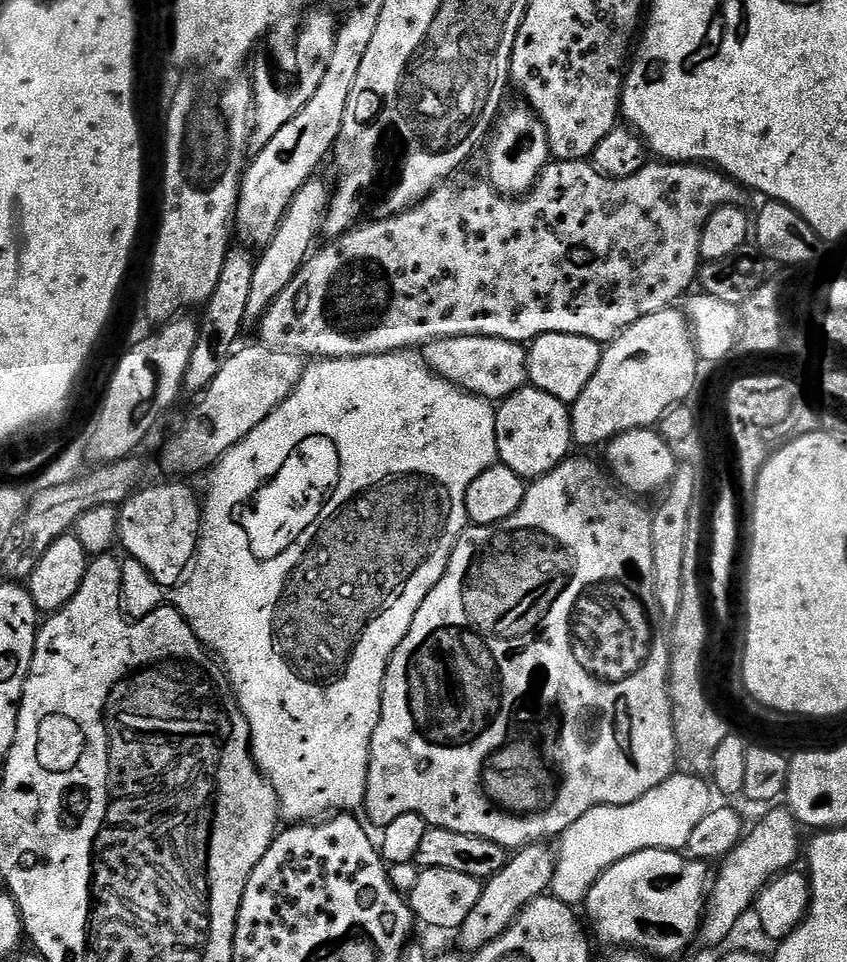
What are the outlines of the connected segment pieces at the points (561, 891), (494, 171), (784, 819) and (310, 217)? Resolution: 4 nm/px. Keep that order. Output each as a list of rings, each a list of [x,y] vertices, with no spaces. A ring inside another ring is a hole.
[[[674,774],[666,778],[666,782],[654,786],[649,792],[642,794],[642,798],[629,804],[622,806],[601,804],[599,808],[591,808],[586,814],[582,814],[582,818],[578,818],[578,822],[569,826],[558,840],[560,848],[558,847],[556,852],[556,869],[550,889],[551,895],[557,896],[564,904],[583,905],[587,901],[588,891],[594,886],[598,877],[622,858],[651,848],[687,849],[694,826],[698,825],[698,822],[701,822],[714,807],[712,801],[714,792],[707,779],[691,774],[680,775]]]
[[[527,106],[501,111],[486,140],[488,148],[487,183],[501,196],[522,198],[536,184],[536,179],[550,162],[548,135],[536,113]]]
[[[772,806],[769,813],[761,820],[755,821],[743,833],[743,839],[740,843],[723,857],[719,861],[720,869],[715,869],[714,879],[710,884],[710,891],[706,897],[706,903],[704,905],[704,918],[700,925],[700,931],[698,933],[699,939],[705,940],[708,944],[720,944],[732,931],[736,928],[736,923],[744,916],[744,911],[751,909],[756,902],[756,896],[761,892],[767,884],[775,876],[780,875],[782,872],[787,872],[793,867],[792,864],[796,860],[796,855],[801,855],[802,852],[802,840],[800,844],[800,832],[801,829],[796,823],[796,819],[792,816],[792,813],[788,811],[787,807]]]
[[[320,178],[307,180],[300,187],[298,194],[290,202],[274,238],[255,257],[254,278],[250,285],[250,298],[246,305],[245,325],[259,325],[260,320],[270,310],[274,298],[290,286],[290,282],[300,273],[300,267],[304,265],[310,253],[313,251],[312,243],[316,240],[316,235],[321,235],[324,227],[324,217],[328,214],[328,205],[330,203],[330,188],[320,181]]]

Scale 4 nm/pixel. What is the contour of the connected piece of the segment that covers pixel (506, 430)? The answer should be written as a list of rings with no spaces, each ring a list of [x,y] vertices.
[[[525,386],[512,396],[506,397],[496,408],[496,451],[499,463],[504,464],[514,474],[518,474],[526,482],[540,479],[548,472],[553,472],[562,461],[569,459],[571,448],[574,448],[572,438],[572,414],[569,405],[563,404],[554,394],[546,394],[542,390]]]

